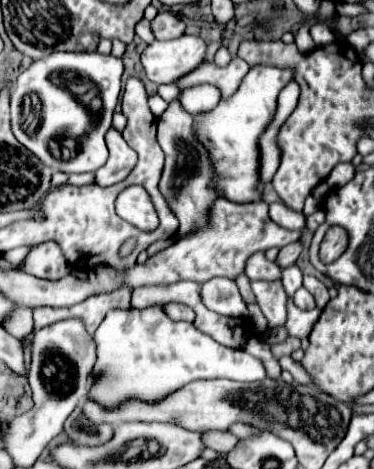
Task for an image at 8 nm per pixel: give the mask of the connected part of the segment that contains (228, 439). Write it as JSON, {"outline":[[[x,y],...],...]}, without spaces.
{"outline":[[[212,430],[212,432],[202,432],[202,440],[208,448],[212,450],[218,450],[218,452],[230,452],[236,444],[238,444],[238,438],[230,432],[218,432],[218,430]]]}

